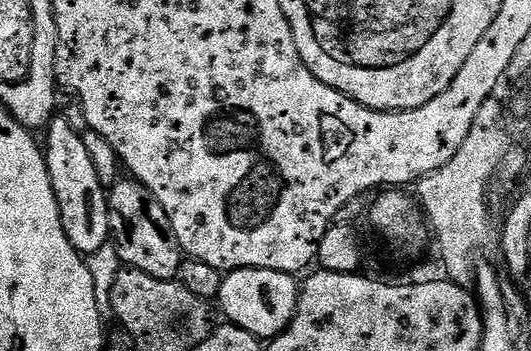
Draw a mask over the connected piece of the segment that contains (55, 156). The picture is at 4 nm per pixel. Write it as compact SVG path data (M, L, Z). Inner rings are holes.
M52 119L51 123L45 129L47 135L47 144L45 140L45 155L47 157L47 173L53 186L53 194L57 198L57 206L61 214L61 222L69 242L76 248L80 254L87 252L99 252L103 247L108 247L111 240L111 223L109 222L109 206L107 198L108 189L103 187L101 178L97 178L97 166L93 166L93 158L89 150L85 150L83 141L83 132L75 129L67 120Z

